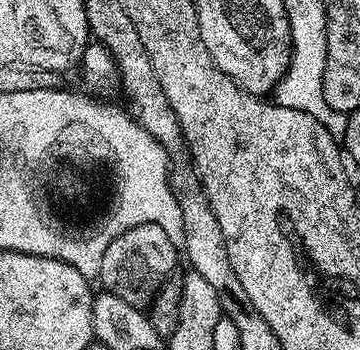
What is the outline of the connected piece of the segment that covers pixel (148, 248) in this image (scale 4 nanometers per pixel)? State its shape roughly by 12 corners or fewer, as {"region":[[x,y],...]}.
{"region":[[156,223],[108,243],[97,280],[149,306],[175,272],[179,246]]}

